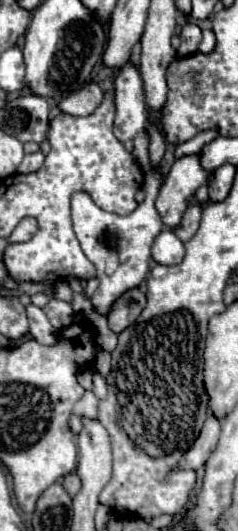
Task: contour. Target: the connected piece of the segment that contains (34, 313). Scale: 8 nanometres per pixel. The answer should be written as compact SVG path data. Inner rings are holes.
M29 304L25 310L27 310L27 318L29 318L31 336L35 340L39 340L41 344L53 344L57 340L57 330L53 330L53 326L49 324L45 312L33 304Z

